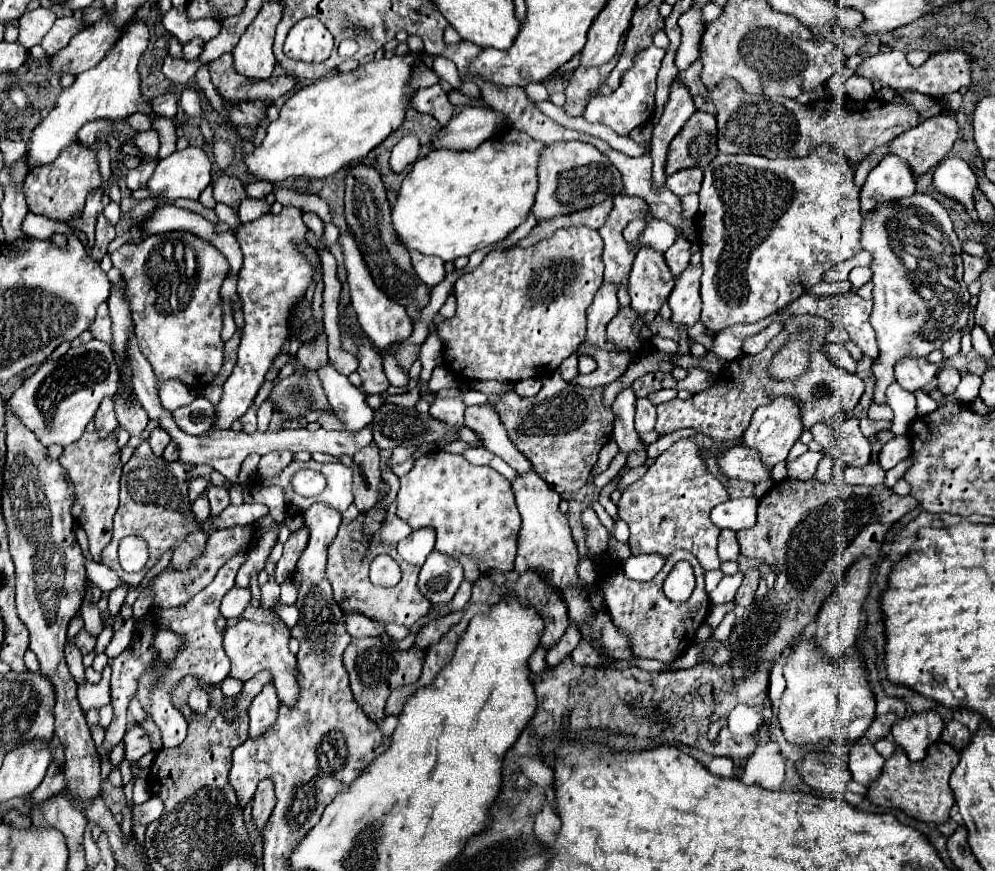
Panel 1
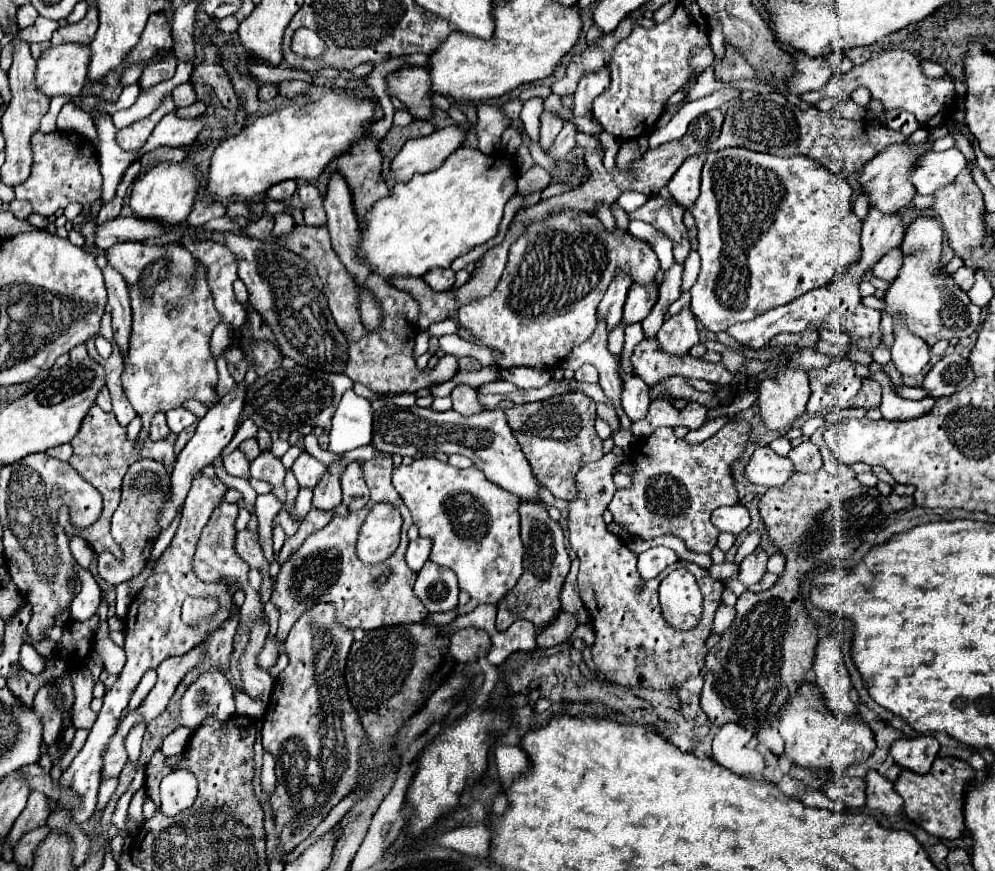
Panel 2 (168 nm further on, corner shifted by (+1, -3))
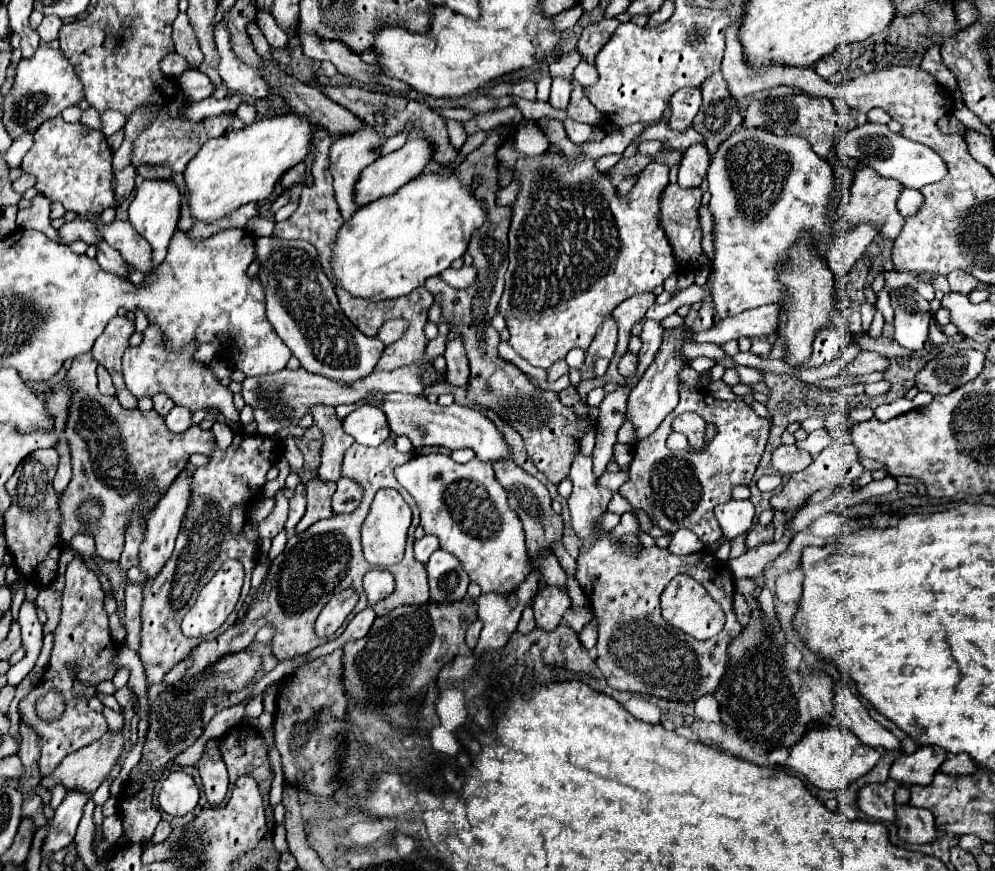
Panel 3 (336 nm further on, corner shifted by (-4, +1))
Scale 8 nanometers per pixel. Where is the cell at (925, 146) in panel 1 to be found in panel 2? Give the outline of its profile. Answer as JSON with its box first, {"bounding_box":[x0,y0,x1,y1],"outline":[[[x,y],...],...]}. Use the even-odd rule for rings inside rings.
{"bounding_box":[858,126,948,214],"outline":[[[940,126],[940,128],[932,130],[932,136],[928,138],[928,142],[924,146],[908,146],[906,142],[894,144],[894,146],[888,146],[886,150],[882,150],[878,156],[874,156],[870,162],[866,162],[862,174],[858,176],[858,182],[860,182],[860,190],[868,196],[870,206],[882,210],[882,214],[890,214],[894,210],[904,208],[914,198],[914,188],[910,186],[910,182],[906,182],[906,170],[910,170],[910,162],[914,162],[914,158],[918,158],[918,154],[924,154],[926,150],[930,150],[932,142],[936,138],[942,138],[946,134],[948,134],[946,126]]]}

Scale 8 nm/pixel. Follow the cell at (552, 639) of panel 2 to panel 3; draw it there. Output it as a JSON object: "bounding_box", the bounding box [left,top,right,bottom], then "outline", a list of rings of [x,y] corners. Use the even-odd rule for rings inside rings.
{"bounding_box":[533,586,571,632],"outline":[[[545,586],[537,594],[535,604],[533,604],[537,626],[547,632],[555,630],[561,624],[563,614],[569,610],[569,606],[571,606],[571,600],[563,590],[555,586]]]}

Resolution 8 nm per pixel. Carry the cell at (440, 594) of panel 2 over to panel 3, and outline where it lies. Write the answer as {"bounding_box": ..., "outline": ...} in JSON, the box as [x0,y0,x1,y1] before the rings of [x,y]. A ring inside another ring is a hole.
{"bounding_box":[425,550,469,604],"outline":[[[445,550],[433,552],[429,562],[425,564],[431,600],[435,604],[443,602],[459,602],[467,594],[469,576],[463,570],[461,562]]]}

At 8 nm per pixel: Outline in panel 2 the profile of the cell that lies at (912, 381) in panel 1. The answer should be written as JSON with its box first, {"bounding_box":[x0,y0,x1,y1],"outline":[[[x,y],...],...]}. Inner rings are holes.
{"bounding_box":[892,314,930,376],"outline":[[[896,314],[892,318],[894,318],[892,360],[896,364],[896,370],[906,376],[916,376],[930,360],[930,348],[926,346],[926,342],[922,342],[922,338],[914,336],[906,328],[902,314]]]}

